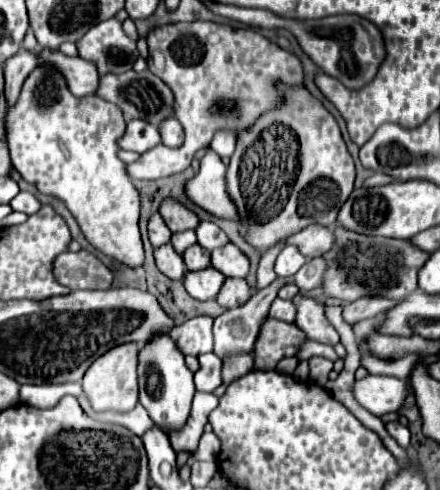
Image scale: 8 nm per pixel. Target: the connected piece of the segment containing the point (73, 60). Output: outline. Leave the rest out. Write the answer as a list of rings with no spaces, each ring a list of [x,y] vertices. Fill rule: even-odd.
[[[40,51],[40,63],[54,63],[54,67],[60,69],[62,75],[66,77],[72,95],[76,97],[96,95],[100,75],[94,63],[84,61],[80,57],[66,57],[60,51],[54,51],[54,53]]]

